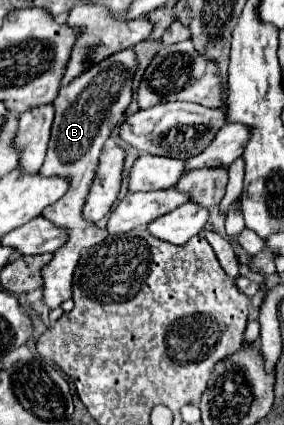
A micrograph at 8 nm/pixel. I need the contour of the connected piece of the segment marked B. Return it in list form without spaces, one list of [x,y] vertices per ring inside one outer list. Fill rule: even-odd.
[[[131,48],[117,52],[117,54],[109,56],[107,60],[103,60],[101,64],[93,66],[89,72],[75,78],[69,86],[61,88],[59,96],[53,102],[55,120],[53,120],[53,128],[51,128],[47,156],[45,156],[45,162],[39,170],[39,174],[67,178],[71,182],[71,186],[69,186],[67,194],[63,194],[63,198],[59,198],[59,202],[53,202],[41,214],[45,218],[49,218],[55,226],[65,228],[69,232],[67,242],[53,254],[53,260],[47,266],[43,266],[43,270],[41,270],[43,302],[51,310],[59,308],[61,302],[71,298],[73,270],[79,262],[81,252],[85,248],[91,248],[91,246],[103,242],[103,238],[108,236],[107,230],[99,230],[93,222],[85,222],[81,216],[81,210],[87,200],[91,180],[95,176],[97,160],[103,150],[103,142],[107,142],[109,134],[121,122],[125,108],[131,102],[131,94],[133,94],[131,82],[133,82],[135,68],[137,68],[137,62],[135,62],[135,52]]]

